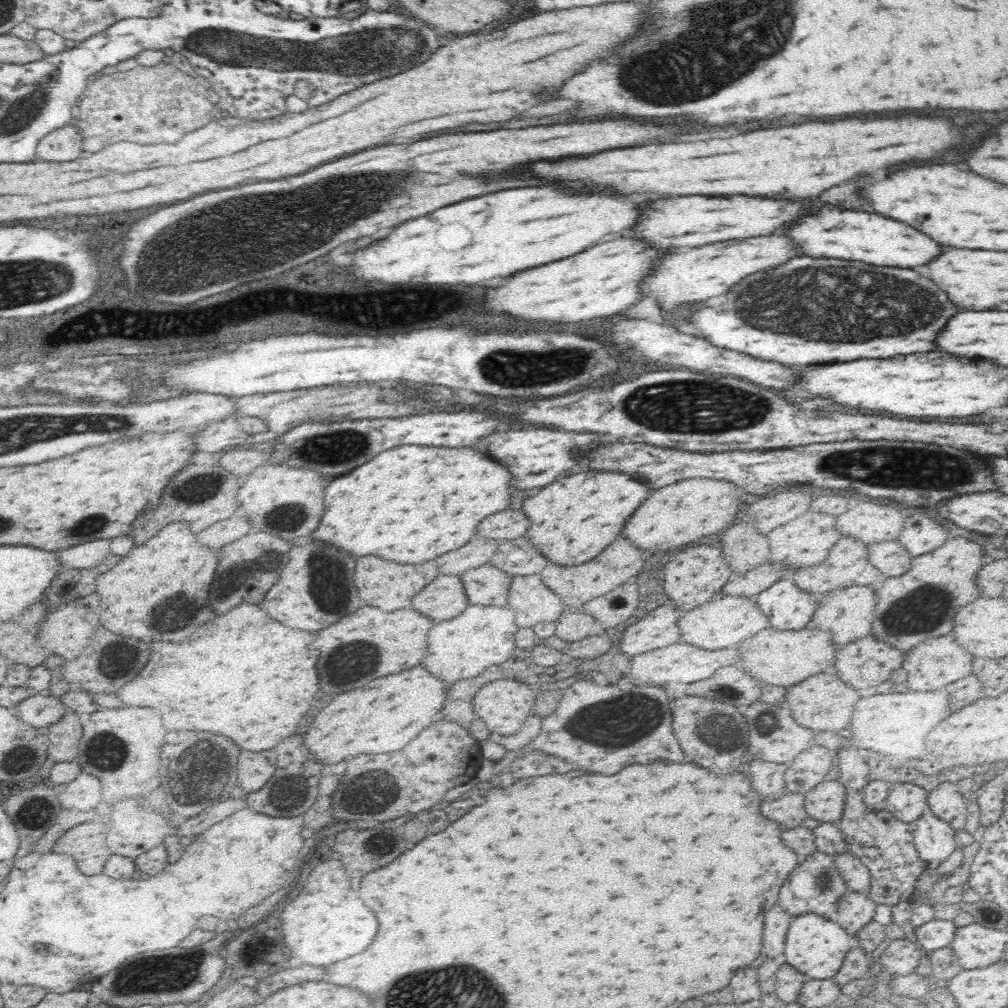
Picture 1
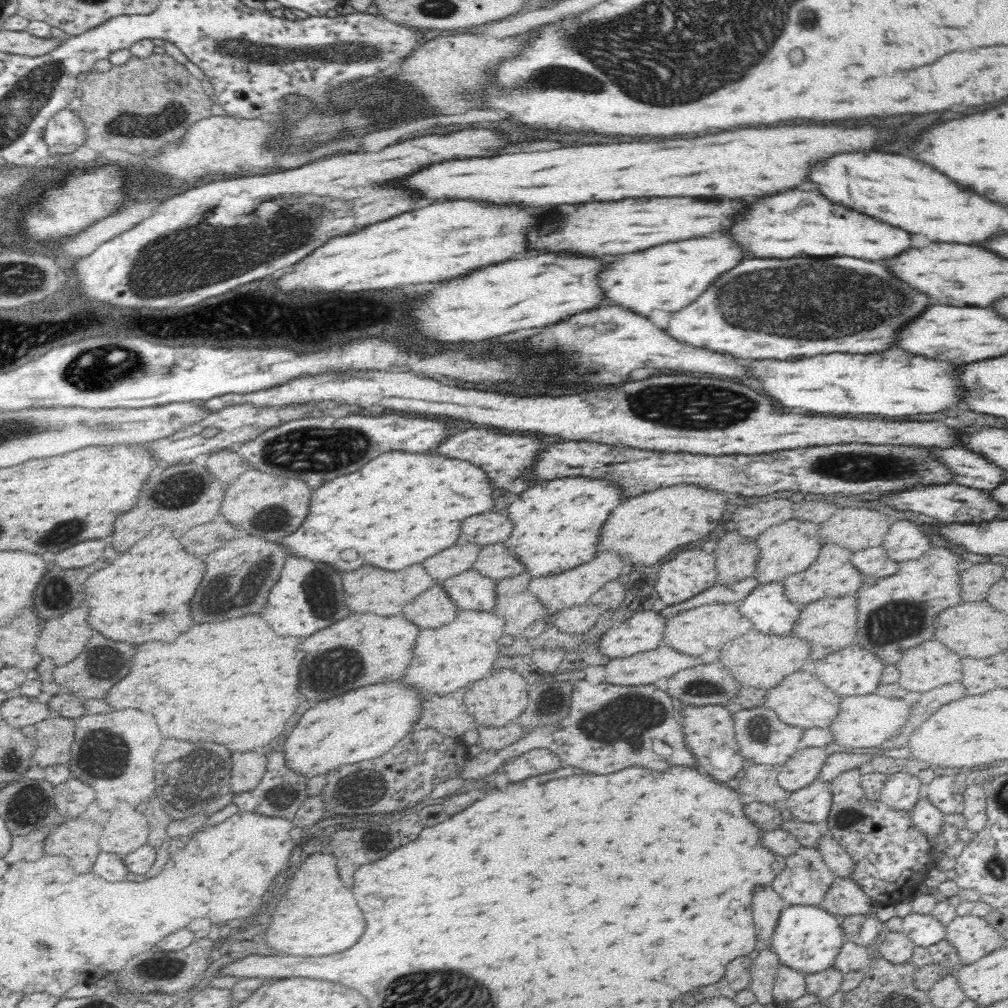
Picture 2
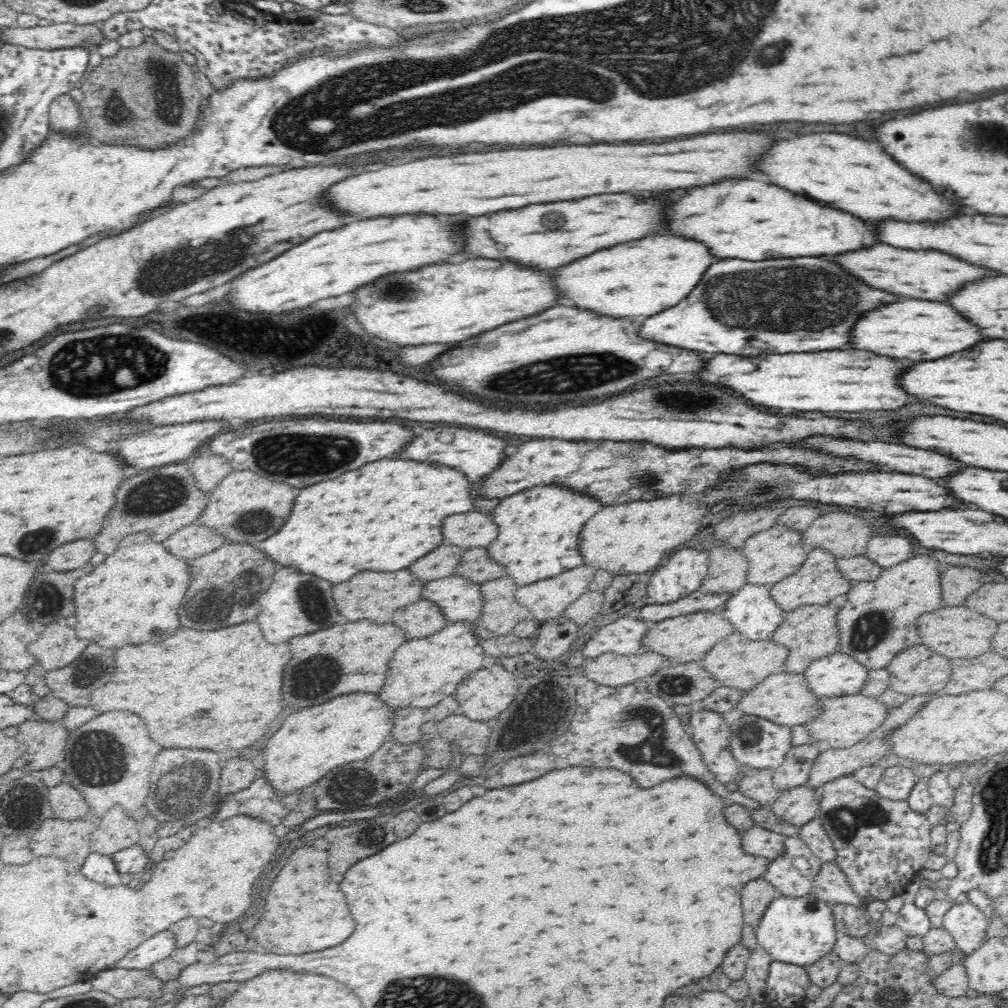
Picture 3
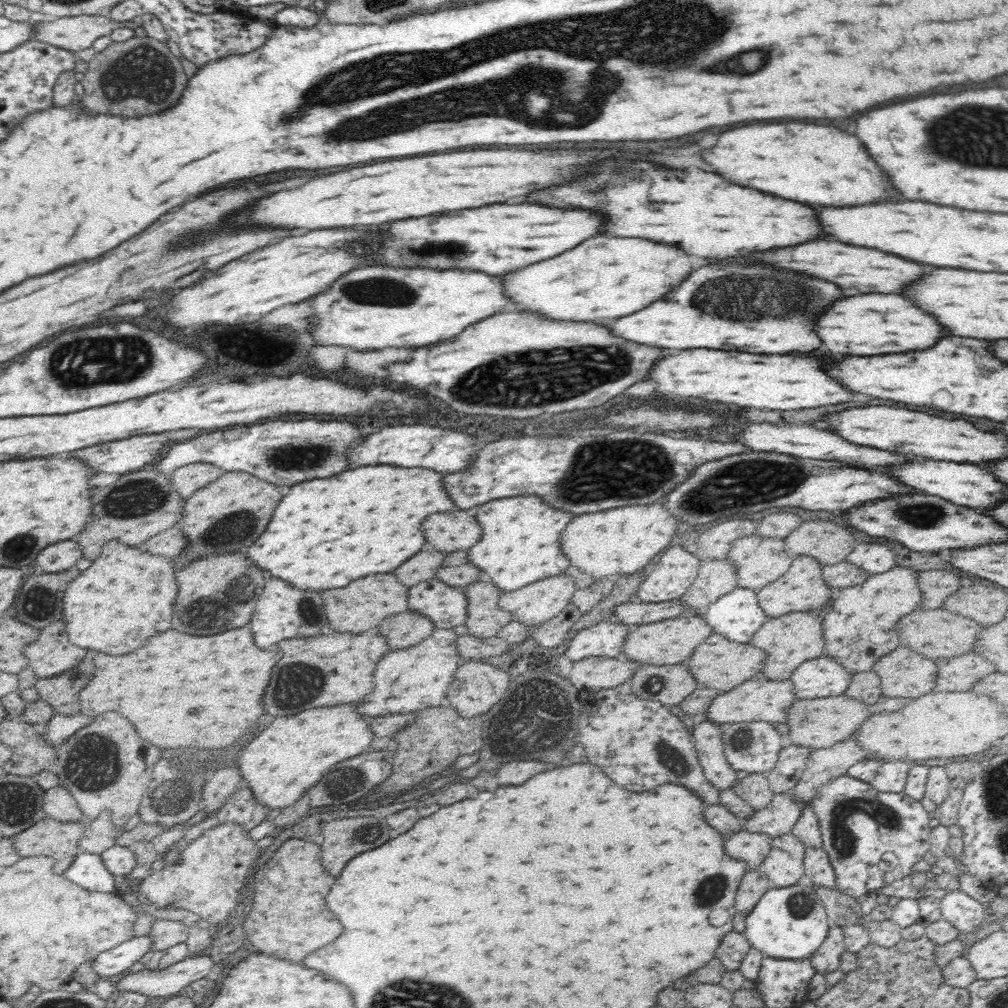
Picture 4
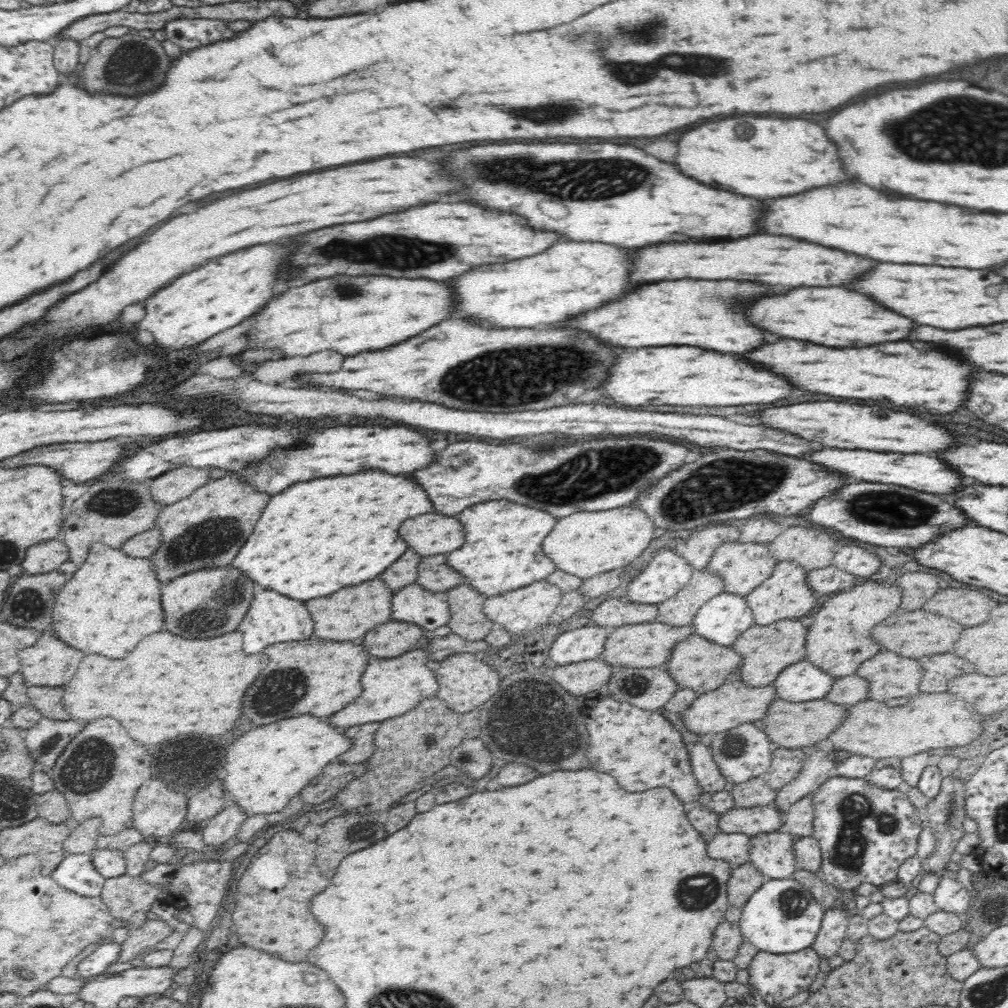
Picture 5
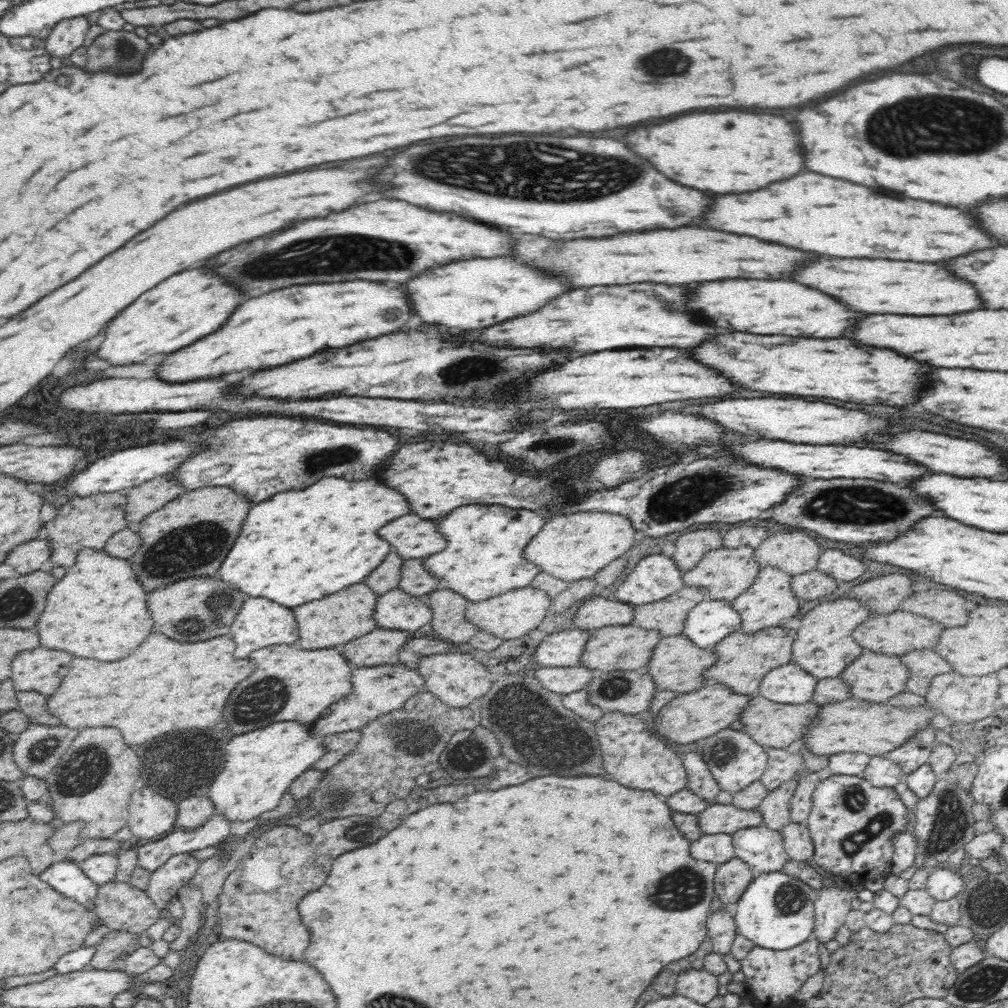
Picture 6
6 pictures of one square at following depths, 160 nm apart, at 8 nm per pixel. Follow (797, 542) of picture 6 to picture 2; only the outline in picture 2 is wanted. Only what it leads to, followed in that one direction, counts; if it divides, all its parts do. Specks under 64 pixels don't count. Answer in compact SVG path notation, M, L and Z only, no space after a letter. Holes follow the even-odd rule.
M836 508L834 516L822 522L820 538L842 544L852 552L862 548L882 545L889 529L886 512L876 512L868 508Z

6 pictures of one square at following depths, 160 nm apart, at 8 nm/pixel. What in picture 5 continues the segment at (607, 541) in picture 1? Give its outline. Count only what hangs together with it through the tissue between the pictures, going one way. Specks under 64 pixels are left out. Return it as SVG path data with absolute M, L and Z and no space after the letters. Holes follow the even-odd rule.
M501 499L469 506L458 518L466 528L466 544L448 554L448 564L464 574L478 592L498 596L544 580L556 570L542 552L542 540L556 524L548 512Z

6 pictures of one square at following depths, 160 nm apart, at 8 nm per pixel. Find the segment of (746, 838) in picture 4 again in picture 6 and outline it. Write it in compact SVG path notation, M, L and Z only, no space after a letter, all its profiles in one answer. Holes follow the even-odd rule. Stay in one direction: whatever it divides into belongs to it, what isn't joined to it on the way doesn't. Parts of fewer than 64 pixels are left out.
M704 834L692 844L696 860L722 864L735 856L732 834Z

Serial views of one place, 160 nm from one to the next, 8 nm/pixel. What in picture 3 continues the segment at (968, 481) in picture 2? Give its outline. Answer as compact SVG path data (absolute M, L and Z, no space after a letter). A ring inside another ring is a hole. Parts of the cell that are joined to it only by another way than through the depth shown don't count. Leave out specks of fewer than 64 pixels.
M814 436L804 440L806 448L816 448L820 452L836 454L836 456L854 456L860 460L870 460L874 464L882 464L892 468L894 472L910 472L910 474L920 474L926 478L934 478L938 481L948 478L950 474L956 474L960 470L960 464L954 458L948 458L938 452L922 450L922 448L910 448L902 444L884 444L884 442L854 442L854 440L834 440L834 438L824 438L824 436Z

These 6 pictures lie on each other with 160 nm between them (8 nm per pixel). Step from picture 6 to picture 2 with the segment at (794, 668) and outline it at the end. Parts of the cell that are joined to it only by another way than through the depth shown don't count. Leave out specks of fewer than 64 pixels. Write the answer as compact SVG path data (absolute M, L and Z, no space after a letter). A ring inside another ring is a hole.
M860 646L832 652L816 664L816 676L836 694L870 694L876 690L884 664Z

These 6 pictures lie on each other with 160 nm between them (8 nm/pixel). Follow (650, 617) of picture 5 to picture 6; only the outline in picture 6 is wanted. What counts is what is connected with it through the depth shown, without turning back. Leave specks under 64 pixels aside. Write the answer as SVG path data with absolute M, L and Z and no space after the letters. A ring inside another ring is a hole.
M597 593L592 600L586 600L573 618L573 628L593 632L605 626L629 625L635 617L636 606Z

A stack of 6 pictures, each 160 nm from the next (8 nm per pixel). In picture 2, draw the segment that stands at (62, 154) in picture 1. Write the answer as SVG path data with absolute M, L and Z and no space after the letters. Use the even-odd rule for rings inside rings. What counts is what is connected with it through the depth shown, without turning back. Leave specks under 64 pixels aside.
M66 109L57 112L45 126L44 140L54 154L70 154L84 144L84 123L78 113Z

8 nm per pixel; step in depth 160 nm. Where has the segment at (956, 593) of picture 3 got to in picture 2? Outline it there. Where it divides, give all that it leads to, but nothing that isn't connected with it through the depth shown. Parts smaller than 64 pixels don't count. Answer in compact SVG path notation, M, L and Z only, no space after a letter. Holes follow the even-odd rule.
M976 563L976 566L964 570L960 574L962 598L964 600L984 600L990 586L997 583L1005 571L1005 567L995 563Z

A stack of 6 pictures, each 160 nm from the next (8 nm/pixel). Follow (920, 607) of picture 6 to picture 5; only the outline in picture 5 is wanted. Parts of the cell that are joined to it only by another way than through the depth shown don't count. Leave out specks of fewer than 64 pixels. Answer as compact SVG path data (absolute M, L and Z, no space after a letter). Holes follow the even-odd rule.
M948 588L938 592L923 608L932 613L950 616L964 626L984 624L988 620L988 602L978 600L980 590L970 588ZM984 614L984 616L982 616Z

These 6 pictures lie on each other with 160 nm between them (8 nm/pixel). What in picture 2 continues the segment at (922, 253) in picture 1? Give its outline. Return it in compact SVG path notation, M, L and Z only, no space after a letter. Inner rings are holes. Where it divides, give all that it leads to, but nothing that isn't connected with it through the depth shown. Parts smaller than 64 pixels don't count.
M790 190L776 194L774 198L760 198L758 202L750 204L748 210L736 220L734 228L730 230L730 236L736 238L746 252L758 256L758 258L798 258L798 256L852 256L852 258L864 258L864 260L888 260L894 256L900 256L904 250L912 246L912 238L906 230L894 228L884 224L882 220L874 220L870 216L864 216L856 210L832 204L822 192L802 192L802 190Z

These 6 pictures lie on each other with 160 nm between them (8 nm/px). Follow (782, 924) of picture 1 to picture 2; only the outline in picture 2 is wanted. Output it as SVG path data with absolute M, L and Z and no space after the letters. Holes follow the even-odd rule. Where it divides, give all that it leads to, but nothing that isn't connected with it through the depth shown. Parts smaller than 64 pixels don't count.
M770 886L756 890L754 900L752 900L752 914L754 914L758 938L764 944L771 944L774 928L776 928L778 919L785 907L785 900L776 894Z

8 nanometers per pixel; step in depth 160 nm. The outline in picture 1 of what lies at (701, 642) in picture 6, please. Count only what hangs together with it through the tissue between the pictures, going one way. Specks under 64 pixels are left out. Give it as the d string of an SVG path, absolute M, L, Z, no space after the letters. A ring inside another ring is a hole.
M780 580L770 590L756 596L756 604L762 612L772 616L772 622L784 630L798 630L814 616L816 602L810 592L802 592L794 582Z

